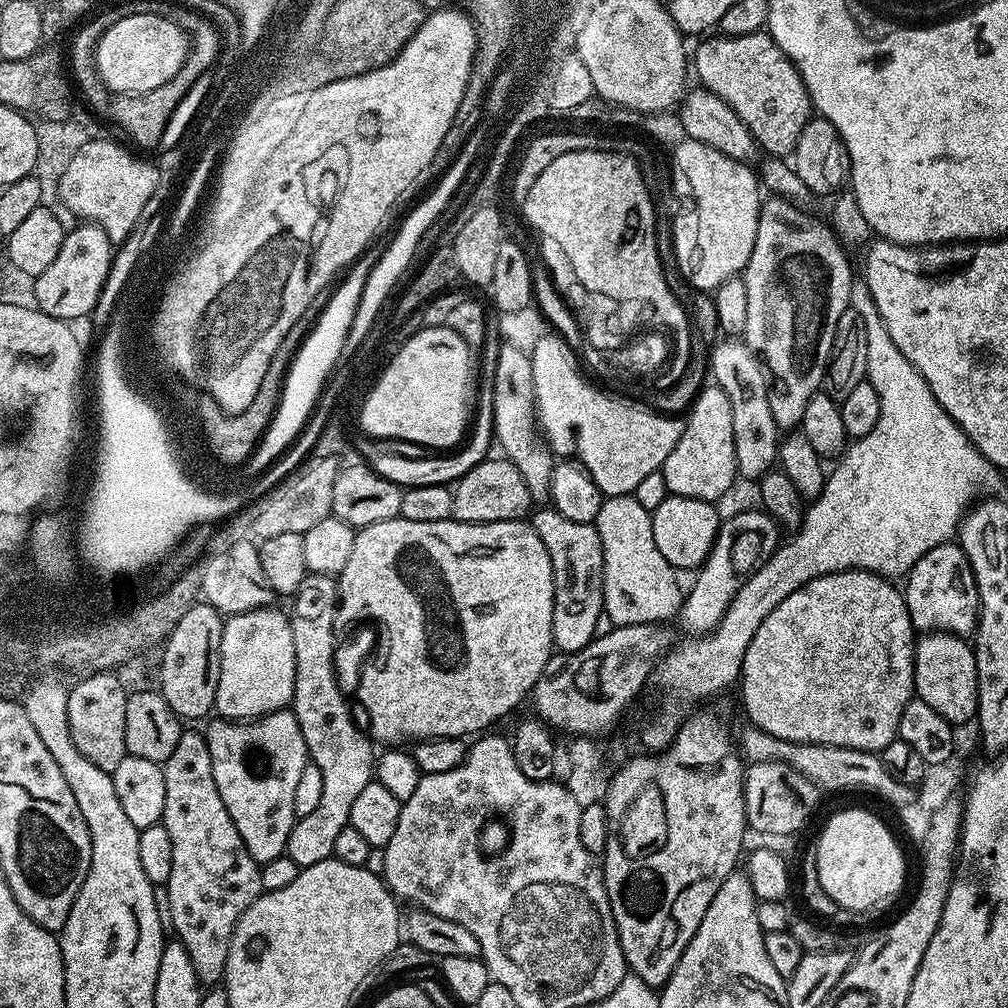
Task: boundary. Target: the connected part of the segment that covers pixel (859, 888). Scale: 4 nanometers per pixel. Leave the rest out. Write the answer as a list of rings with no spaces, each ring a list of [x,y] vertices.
[[[848,808],[845,812],[836,812],[824,824],[820,832],[820,841],[814,845],[818,882],[830,898],[834,898],[837,909],[848,912],[864,912],[875,904],[883,902],[887,896],[896,896],[904,884],[904,852],[892,832],[872,812],[864,808]]]

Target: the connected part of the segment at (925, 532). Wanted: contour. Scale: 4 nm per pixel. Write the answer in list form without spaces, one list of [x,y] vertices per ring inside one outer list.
[[[856,282],[851,285],[852,300],[850,306],[854,310],[858,310],[858,314],[862,318],[862,326],[866,330],[866,380],[872,385],[873,390],[878,396],[878,418],[874,422],[874,428],[865,436],[853,439],[847,445],[846,451],[839,457],[837,466],[833,472],[827,473],[824,481],[824,489],[817,500],[811,501],[807,505],[806,511],[803,513],[803,520],[799,530],[787,542],[781,543],[773,552],[772,557],[767,560],[763,566],[756,569],[754,573],[754,583],[751,585],[750,591],[756,595],[756,608],[760,612],[770,614],[770,610],[774,610],[774,606],[778,606],[778,602],[782,602],[782,598],[786,598],[794,590],[798,590],[802,585],[807,584],[809,580],[825,576],[826,574],[834,574],[835,572],[850,572],[853,570],[863,570],[866,572],[875,572],[877,576],[885,578],[907,577],[908,571],[915,566],[918,558],[922,558],[930,550],[934,550],[934,546],[939,544],[947,544],[957,535],[960,523],[966,512],[964,504],[971,505],[972,499],[976,496],[979,488],[992,488],[996,484],[997,469],[994,465],[977,450],[972,439],[964,433],[954,422],[954,418],[950,418],[950,414],[946,414],[944,407],[937,402],[934,394],[930,390],[930,386],[926,382],[926,378],[922,378],[922,374],[910,362],[910,358],[906,358],[906,354],[902,354],[902,350],[898,350],[898,346],[894,346],[894,338],[890,338],[890,330],[886,330],[886,322],[878,314],[878,306],[874,306],[874,298],[870,294],[870,290],[862,282]]]

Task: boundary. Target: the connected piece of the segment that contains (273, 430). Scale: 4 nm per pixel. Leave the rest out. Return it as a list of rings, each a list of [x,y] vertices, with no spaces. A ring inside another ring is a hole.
[[[374,244],[366,248],[349,267],[349,270],[341,279],[342,284],[333,292],[328,302],[323,303],[319,316],[316,317],[309,332],[291,359],[285,373],[284,383],[281,385],[281,395],[275,406],[274,415],[250,458],[245,463],[244,468],[250,473],[250,476],[257,476],[265,471],[269,465],[273,464],[279,456],[290,448],[292,442],[306,427],[308,419],[314,412],[323,393],[330,373],[335,369],[337,356],[345,344],[368,276],[372,272],[373,265],[380,260],[383,249],[377,246]]]

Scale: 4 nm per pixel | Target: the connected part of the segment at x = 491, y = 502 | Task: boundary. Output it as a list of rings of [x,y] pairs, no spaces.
[[[507,458],[492,459],[481,460],[451,485],[451,519],[467,524],[481,524],[499,520],[518,520],[529,515],[530,497],[524,479]]]

